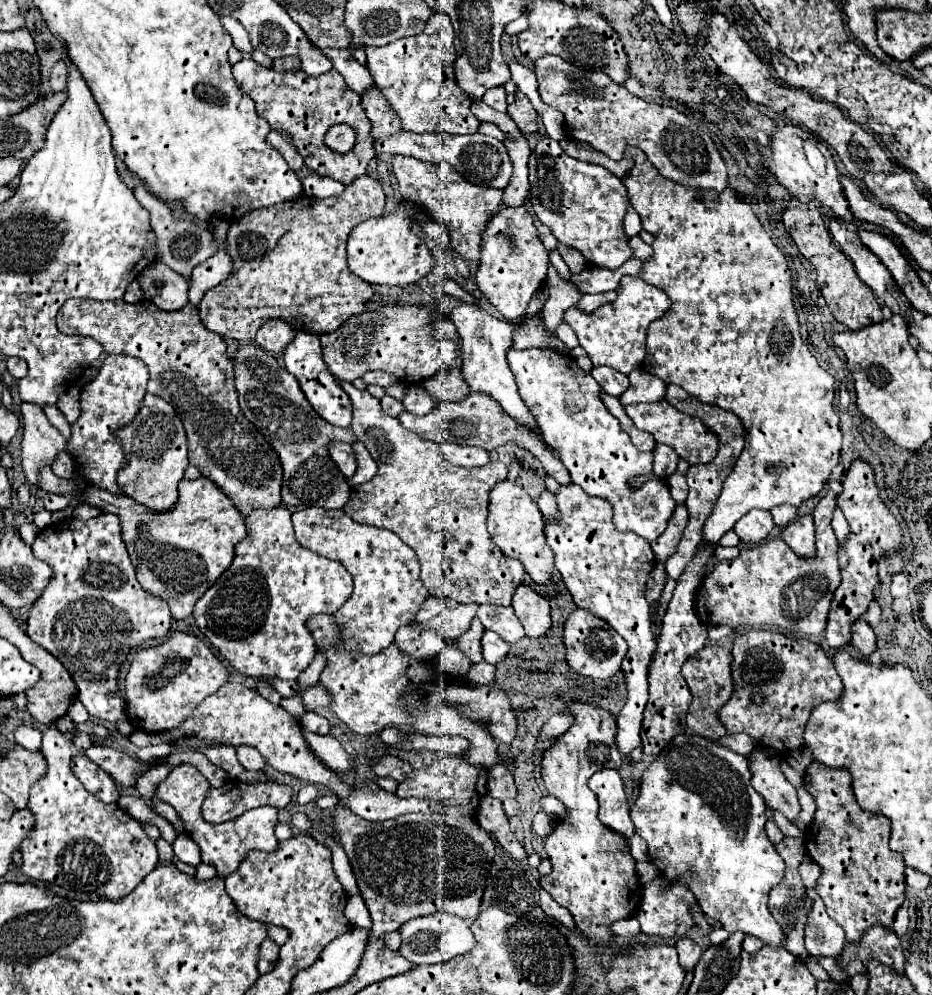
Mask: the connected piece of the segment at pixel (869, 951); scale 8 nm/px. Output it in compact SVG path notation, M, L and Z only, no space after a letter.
M878 924L866 930L858 942L846 942L844 952L836 958L836 964L848 972L848 978L852 978L856 974L864 974L866 964L872 958L892 966L898 974L904 974L902 946L892 928Z

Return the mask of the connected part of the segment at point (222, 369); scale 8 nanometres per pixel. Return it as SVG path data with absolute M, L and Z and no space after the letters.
M68 300L58 310L56 322L62 334L90 336L102 344L106 354L136 356L148 366L148 392L172 404L184 424L190 464L216 482L242 516L258 508L272 510L282 506L280 458L242 414L226 344L220 334L210 332L200 322L196 308L186 306L178 312L166 312L148 300L138 304L124 300Z

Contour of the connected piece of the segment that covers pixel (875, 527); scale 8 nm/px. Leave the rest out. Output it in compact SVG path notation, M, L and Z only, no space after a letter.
M860 460L852 462L850 470L842 476L842 486L844 490L838 494L836 504L850 524L850 538L842 546L848 554L848 564L842 570L842 584L834 592L828 612L828 624L824 630L824 638L830 648L844 648L846 644L850 644L852 622L868 610L868 604L874 598L874 586L878 584L878 562L882 560L882 556L888 556L888 552L900 550L902 544L900 524L880 500L870 464Z

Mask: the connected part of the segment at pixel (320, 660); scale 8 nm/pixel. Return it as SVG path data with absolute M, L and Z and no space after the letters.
M316 650L316 656L314 656L312 664L310 664L310 666L300 674L300 678L298 678L300 688L308 688L308 686L316 684L316 682L320 680L320 674L322 674L324 666L326 666L326 656L324 656L322 650Z

